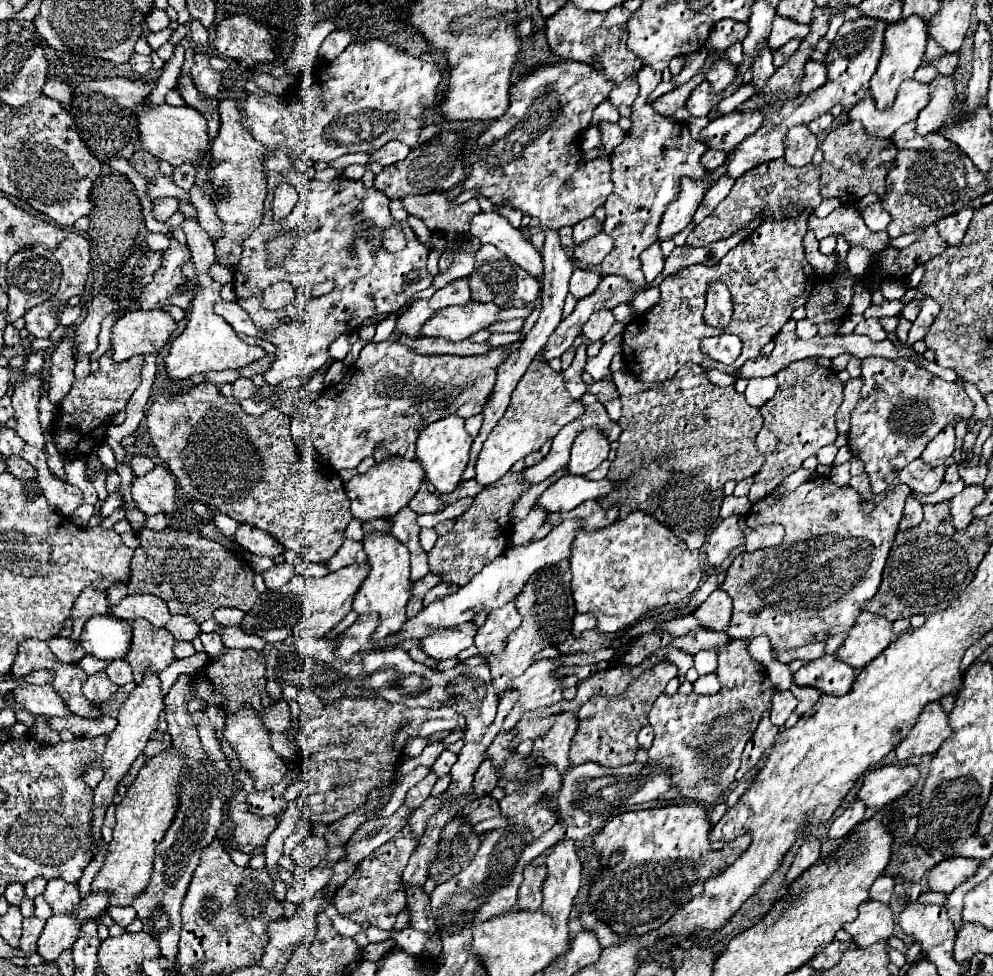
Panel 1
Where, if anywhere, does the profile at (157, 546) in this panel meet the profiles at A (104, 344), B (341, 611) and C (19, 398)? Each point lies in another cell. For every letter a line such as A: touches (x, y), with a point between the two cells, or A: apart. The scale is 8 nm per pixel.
A: apart
B: touches (253, 604)
C: apart

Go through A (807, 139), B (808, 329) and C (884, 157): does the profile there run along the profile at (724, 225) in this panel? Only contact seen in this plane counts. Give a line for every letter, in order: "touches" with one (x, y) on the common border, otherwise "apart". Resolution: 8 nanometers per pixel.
A: touches (794, 165)
B: apart
C: touches (819, 183)

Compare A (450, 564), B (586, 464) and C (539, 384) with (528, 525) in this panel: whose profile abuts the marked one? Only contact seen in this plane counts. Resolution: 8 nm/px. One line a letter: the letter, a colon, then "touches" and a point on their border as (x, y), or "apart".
A: touches (510, 534)
B: apart
C: apart

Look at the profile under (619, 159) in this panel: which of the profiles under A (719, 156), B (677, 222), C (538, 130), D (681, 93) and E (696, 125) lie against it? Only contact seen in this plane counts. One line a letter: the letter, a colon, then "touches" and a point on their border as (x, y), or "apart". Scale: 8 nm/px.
A: touches (702, 162)
B: touches (675, 199)
C: touches (611, 180)
D: touches (658, 113)
E: touches (692, 136)

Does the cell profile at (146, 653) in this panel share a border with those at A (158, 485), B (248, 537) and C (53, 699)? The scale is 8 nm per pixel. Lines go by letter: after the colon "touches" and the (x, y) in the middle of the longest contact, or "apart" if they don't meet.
A: apart
B: apart
C: apart

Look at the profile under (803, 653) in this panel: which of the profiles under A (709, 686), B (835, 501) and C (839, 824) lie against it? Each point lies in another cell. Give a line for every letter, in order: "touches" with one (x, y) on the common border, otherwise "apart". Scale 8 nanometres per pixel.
A: apart
B: touches (801, 646)
C: apart

